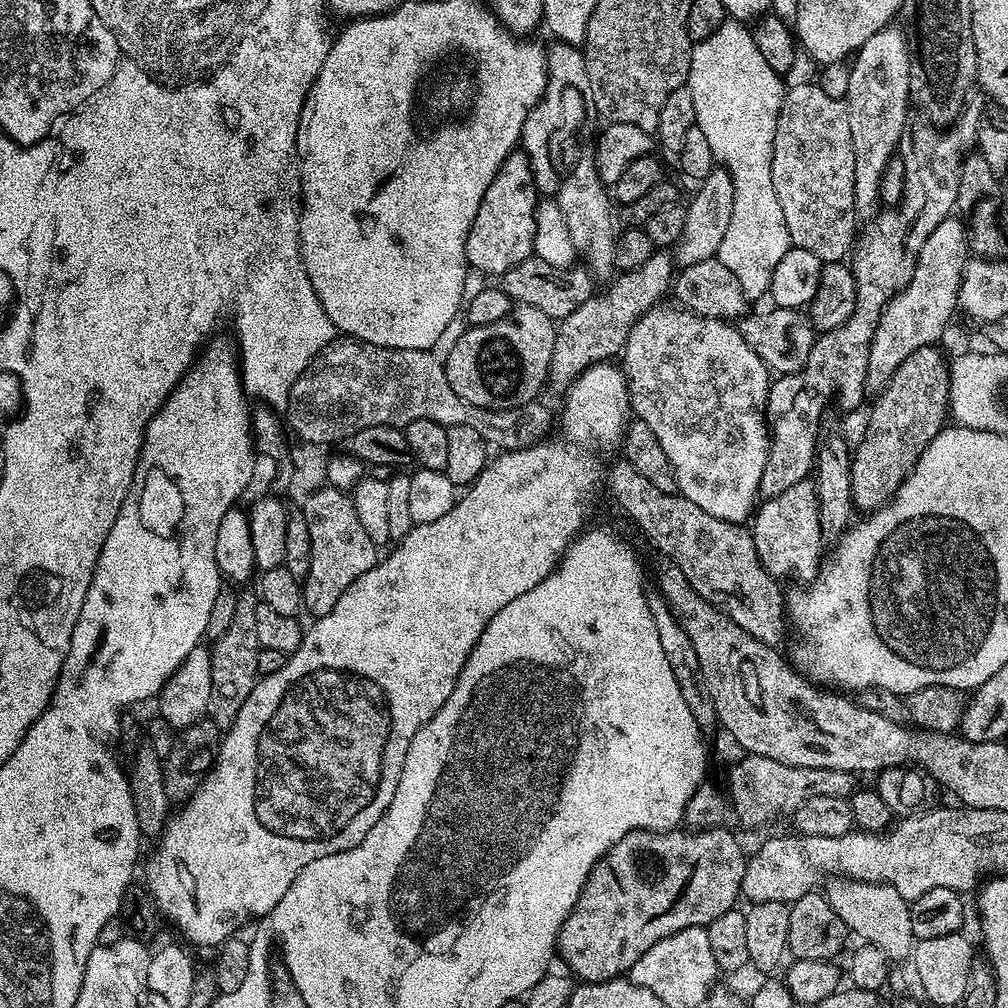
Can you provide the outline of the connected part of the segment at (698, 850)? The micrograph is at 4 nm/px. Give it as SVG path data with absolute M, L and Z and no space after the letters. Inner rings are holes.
M713 826L703 830L692 831L696 833L680 832L681 830L669 830L667 832L641 830L623 836L605 856L600 857L600 861L592 868L578 902L570 910L566 922L562 922L560 933L556 936L559 959L561 956L564 959L565 966L574 975L580 976L576 978L581 981L593 984L603 980L615 980L627 974L634 966L634 962L638 962L638 958L642 958L642 954L646 954L646 950L650 950L650 946L654 946L656 942L662 942L662 938L670 938L670 934L678 934L678 930L705 927L710 922L714 922L714 918L718 918L718 914L726 914L731 908L737 907L738 901L742 896L740 887L744 877L746 852L740 849L739 842L726 829L727 827L724 826Z

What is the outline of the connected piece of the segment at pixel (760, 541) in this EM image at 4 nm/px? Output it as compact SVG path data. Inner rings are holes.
M809 479L795 483L781 494L765 499L754 514L750 531L754 538L755 549L764 568L774 578L788 576L792 573L800 580L799 583L809 584L816 580L816 576L822 567L822 548L825 539L820 524L820 504L817 502L816 487Z

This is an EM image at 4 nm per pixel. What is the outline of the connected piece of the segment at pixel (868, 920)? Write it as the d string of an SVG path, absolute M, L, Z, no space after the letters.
M832 878L827 881L827 884L826 897L828 902L834 912L838 914L838 917L848 927L848 931L853 937L861 936L862 939L860 940L865 945L876 947L889 961L907 961L911 957L914 947L912 923L910 922L912 909L909 901L904 900L902 894L898 894L898 890L888 887L886 884L861 884L847 878Z

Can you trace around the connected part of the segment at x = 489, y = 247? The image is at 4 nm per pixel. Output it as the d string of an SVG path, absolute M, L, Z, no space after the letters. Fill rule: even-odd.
M523 150L508 153L506 162L502 162L498 174L494 174L494 182L490 182L482 198L482 206L478 206L478 214L474 214L474 222L466 238L469 269L482 272L488 278L500 278L518 266L518 262L529 259L533 255L533 222L537 202L538 193L527 154Z

